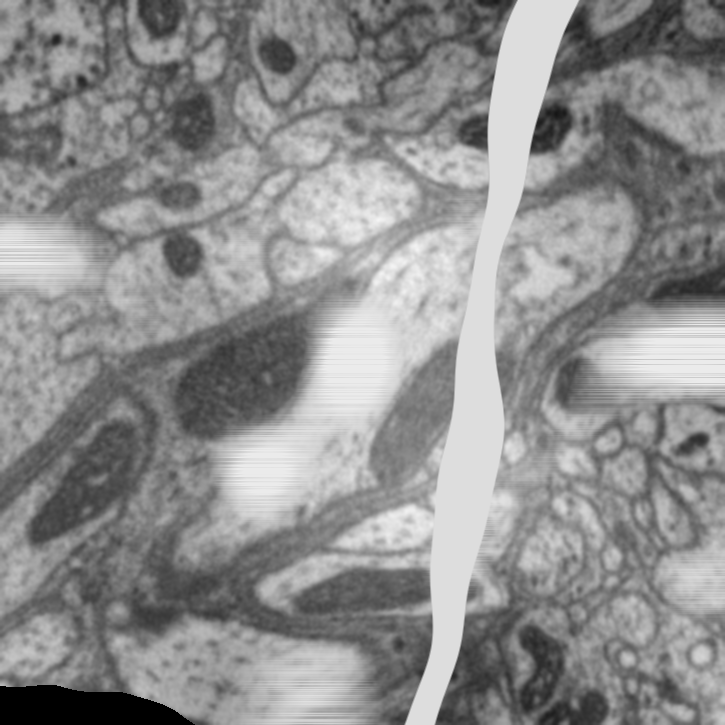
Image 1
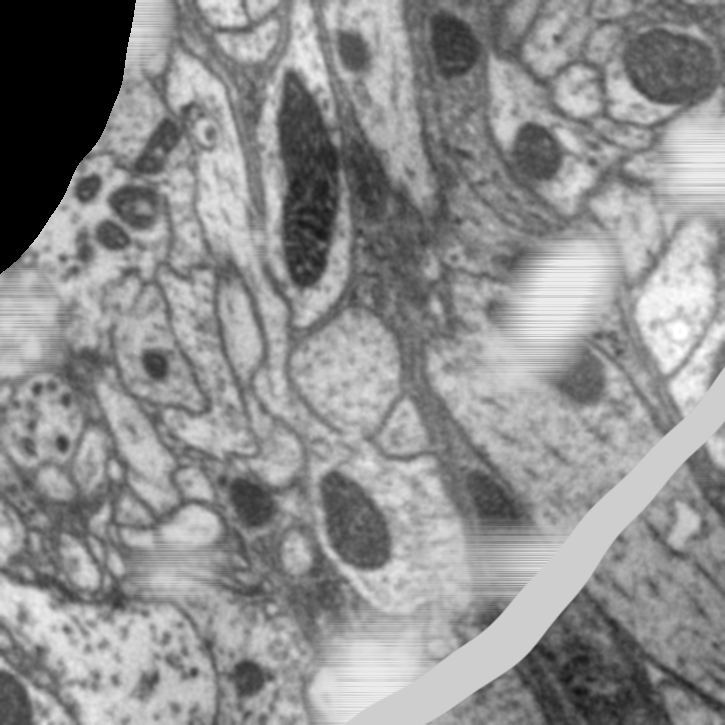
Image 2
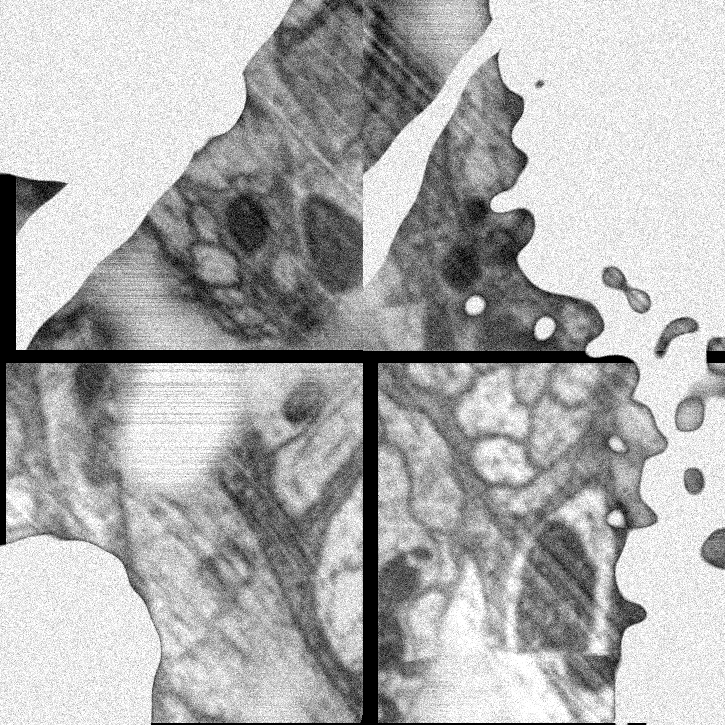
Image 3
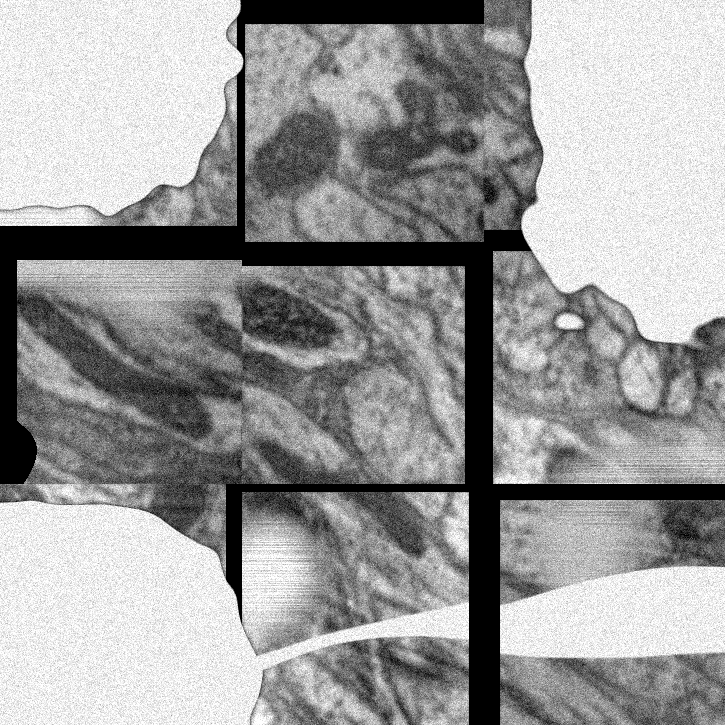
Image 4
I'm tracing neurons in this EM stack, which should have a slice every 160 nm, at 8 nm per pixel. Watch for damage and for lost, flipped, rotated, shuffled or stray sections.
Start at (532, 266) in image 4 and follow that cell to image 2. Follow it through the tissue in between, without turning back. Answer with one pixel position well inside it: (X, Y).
(223, 431)

